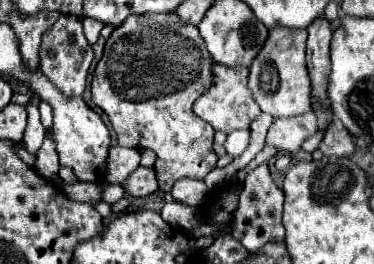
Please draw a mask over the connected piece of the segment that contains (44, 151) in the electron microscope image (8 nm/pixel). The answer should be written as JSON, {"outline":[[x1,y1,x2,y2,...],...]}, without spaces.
{"outline":[[51,132,45,134,45,140,37,152,37,172,43,176,43,178,51,178,57,174,59,170,59,162,57,162,57,148,55,148,55,138]]}

